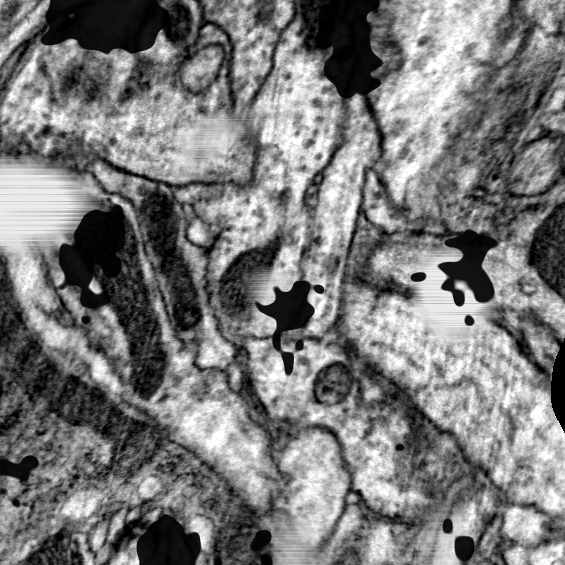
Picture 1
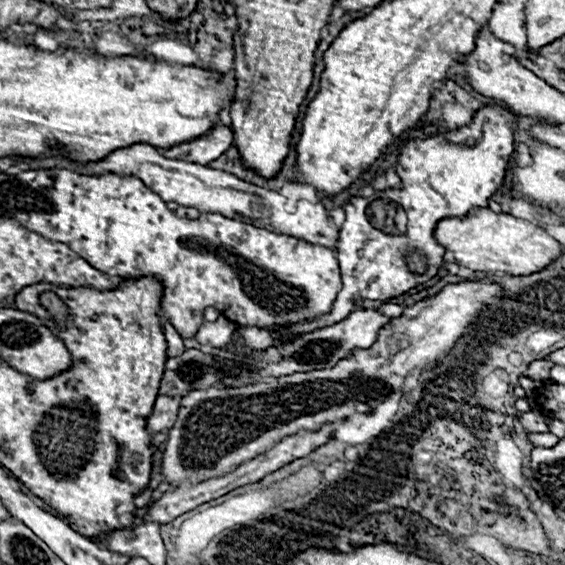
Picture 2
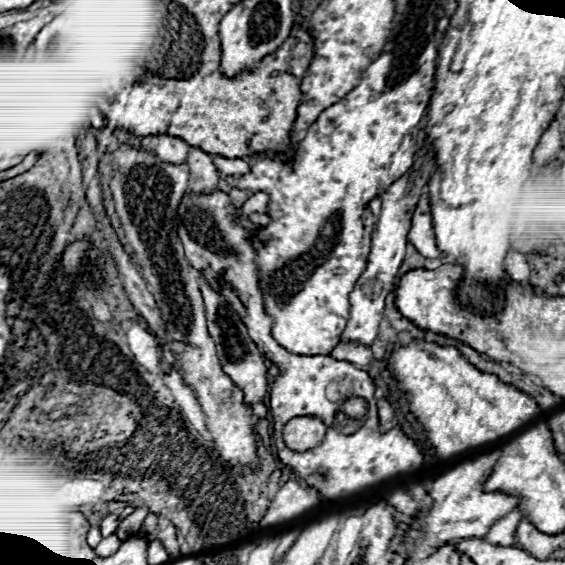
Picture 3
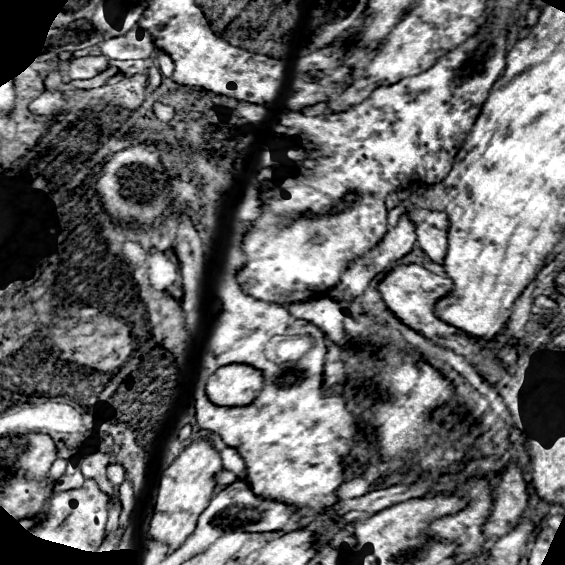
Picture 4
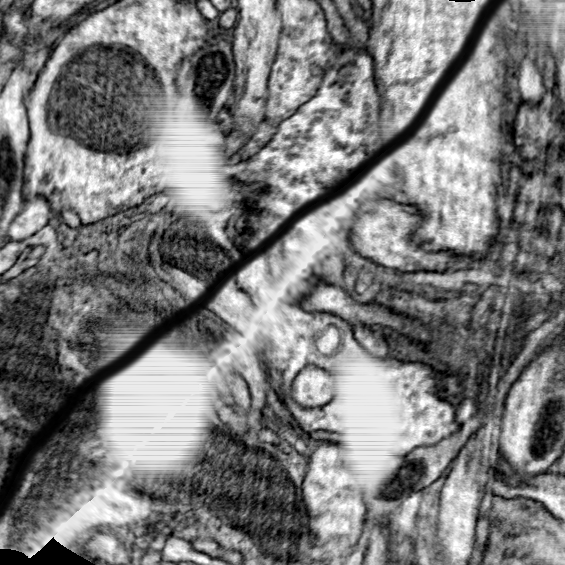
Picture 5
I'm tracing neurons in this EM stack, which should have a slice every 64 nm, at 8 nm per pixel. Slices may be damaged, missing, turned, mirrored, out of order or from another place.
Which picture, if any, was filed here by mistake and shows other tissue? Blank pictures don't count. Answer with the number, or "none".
none

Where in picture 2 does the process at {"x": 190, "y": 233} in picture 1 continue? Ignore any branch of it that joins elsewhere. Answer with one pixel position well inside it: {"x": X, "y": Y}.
{"x": 219, "y": 334}

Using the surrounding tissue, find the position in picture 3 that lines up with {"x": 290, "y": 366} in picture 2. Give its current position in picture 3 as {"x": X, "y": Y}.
{"x": 207, "y": 286}

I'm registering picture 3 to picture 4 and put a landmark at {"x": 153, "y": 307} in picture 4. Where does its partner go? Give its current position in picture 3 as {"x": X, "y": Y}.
{"x": 147, "y": 377}

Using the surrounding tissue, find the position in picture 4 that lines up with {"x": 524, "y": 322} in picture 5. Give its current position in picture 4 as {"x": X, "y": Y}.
{"x": 467, "y": 446}

